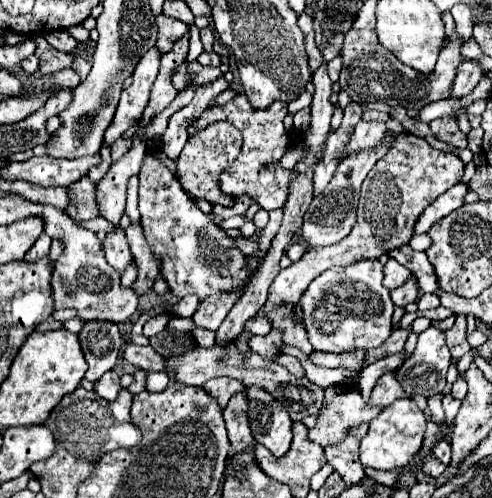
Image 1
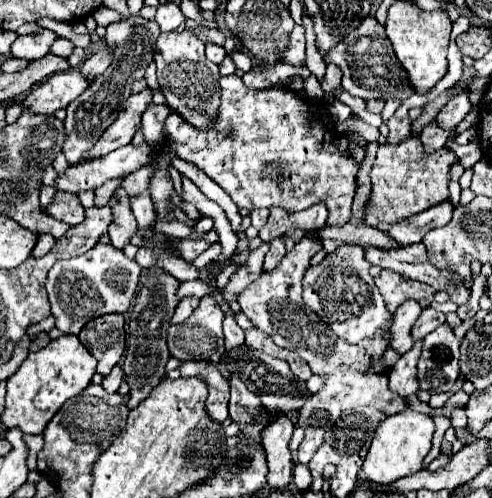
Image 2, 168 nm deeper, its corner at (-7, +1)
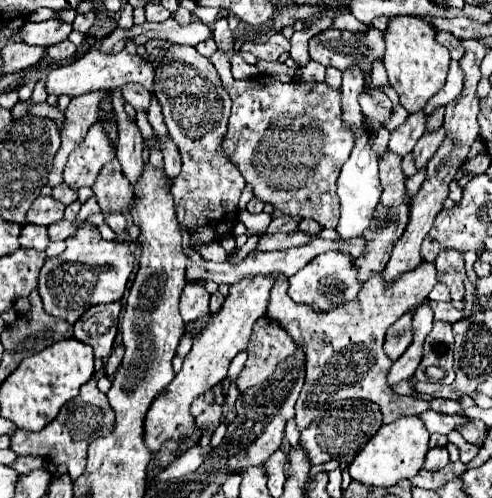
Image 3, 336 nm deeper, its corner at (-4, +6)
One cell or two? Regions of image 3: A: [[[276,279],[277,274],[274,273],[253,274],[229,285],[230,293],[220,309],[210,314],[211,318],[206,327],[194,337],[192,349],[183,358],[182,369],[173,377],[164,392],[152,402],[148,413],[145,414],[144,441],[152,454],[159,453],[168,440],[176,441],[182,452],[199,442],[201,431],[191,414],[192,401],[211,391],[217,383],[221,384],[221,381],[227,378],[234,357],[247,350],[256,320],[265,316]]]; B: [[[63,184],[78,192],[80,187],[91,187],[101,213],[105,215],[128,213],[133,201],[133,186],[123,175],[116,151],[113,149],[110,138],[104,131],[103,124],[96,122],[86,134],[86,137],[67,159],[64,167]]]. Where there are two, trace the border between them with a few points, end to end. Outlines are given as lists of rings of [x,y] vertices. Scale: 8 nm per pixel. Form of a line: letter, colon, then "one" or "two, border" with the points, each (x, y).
A: one
B: two, border (115, 156), (97, 173), (92, 187)

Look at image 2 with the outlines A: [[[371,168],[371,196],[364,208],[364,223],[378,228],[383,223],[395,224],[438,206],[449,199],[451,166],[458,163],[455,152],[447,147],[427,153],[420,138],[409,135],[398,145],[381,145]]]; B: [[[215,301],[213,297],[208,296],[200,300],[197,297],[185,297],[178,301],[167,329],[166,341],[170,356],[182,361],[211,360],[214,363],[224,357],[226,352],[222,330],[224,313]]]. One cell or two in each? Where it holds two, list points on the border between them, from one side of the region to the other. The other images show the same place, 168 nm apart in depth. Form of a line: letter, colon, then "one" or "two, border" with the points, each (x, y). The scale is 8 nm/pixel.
A: one
B: two, border (200, 300), (184, 320), (170, 325)

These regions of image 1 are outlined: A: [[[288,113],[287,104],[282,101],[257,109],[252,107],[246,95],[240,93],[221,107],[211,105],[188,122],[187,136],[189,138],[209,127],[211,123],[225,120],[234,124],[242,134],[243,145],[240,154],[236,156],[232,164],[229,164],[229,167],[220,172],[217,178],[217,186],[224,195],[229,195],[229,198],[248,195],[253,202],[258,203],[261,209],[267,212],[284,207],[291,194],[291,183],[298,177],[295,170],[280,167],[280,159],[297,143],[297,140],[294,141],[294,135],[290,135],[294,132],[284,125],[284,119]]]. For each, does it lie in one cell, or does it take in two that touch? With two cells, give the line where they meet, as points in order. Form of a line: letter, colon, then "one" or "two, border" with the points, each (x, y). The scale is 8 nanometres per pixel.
A: one

